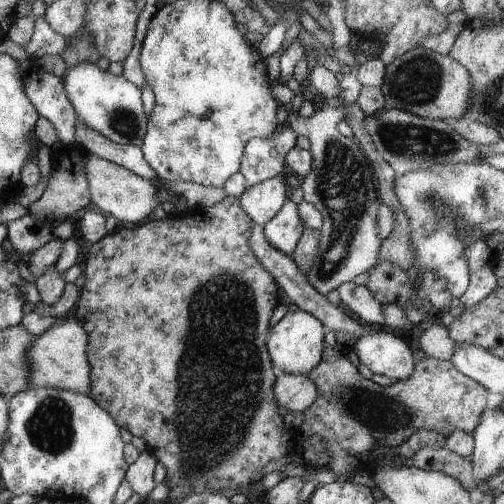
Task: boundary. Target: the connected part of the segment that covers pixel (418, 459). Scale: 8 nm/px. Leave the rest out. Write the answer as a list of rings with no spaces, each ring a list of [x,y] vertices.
[[[423,447],[406,463],[427,471],[438,471],[456,479],[469,493],[477,488],[470,458],[464,458],[448,449]]]

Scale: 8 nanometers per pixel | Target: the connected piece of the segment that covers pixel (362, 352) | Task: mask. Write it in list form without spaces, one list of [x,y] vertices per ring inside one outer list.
[[[378,330],[363,334],[357,337],[351,350],[370,372],[388,376],[392,381],[406,380],[415,367],[412,351],[392,332]]]

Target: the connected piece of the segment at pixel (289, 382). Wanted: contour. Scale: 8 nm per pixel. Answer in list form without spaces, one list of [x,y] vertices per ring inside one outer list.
[[[278,374],[273,389],[279,406],[284,405],[292,412],[305,411],[320,396],[317,383],[307,375]]]

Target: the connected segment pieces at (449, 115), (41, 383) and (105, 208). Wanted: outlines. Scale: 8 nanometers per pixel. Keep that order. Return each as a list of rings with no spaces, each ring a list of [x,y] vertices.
[[[422,46],[385,65],[384,80],[379,87],[386,109],[405,110],[419,117],[447,122],[464,116],[472,90],[470,73],[459,62]]]
[[[75,316],[57,319],[48,330],[37,336],[28,354],[32,366],[32,374],[29,376],[32,386],[70,389],[89,394],[92,389],[92,368],[89,365],[89,339],[85,327]]]
[[[89,154],[85,163],[85,172],[92,202],[98,206],[102,214],[114,215],[114,218],[125,226],[137,226],[156,210],[158,206],[156,192],[159,188],[156,188],[152,181],[146,182],[141,175],[93,154]]]

